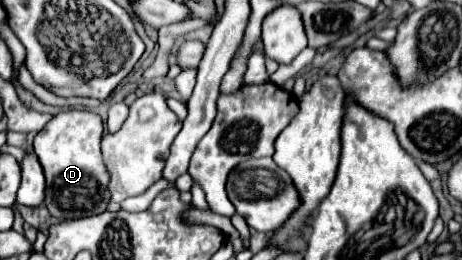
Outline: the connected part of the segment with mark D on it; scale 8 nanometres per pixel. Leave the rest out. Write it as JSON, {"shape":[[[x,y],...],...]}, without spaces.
{"shape":[[[65,110],[55,114],[45,128],[35,136],[35,154],[43,166],[47,188],[45,206],[57,220],[91,216],[105,212],[107,196],[107,170],[101,156],[103,120],[89,110]]]}

